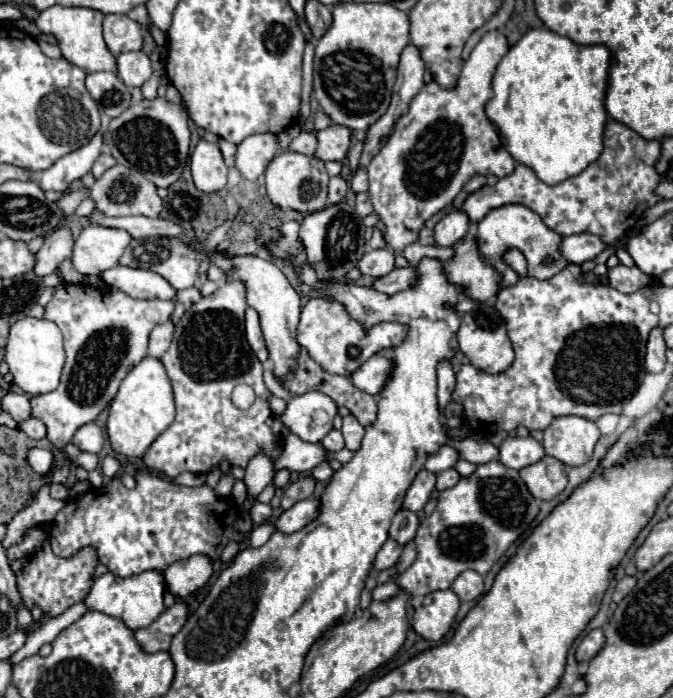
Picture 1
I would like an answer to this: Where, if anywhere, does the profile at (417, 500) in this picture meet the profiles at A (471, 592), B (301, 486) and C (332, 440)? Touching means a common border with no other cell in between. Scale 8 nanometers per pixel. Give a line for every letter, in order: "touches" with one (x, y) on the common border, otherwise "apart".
A: apart
B: apart
C: apart

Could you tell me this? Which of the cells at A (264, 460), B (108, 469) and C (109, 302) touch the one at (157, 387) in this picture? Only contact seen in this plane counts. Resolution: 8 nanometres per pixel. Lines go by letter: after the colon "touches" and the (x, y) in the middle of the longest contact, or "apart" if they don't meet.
A: apart
B: touches (117, 456)
C: touches (124, 378)

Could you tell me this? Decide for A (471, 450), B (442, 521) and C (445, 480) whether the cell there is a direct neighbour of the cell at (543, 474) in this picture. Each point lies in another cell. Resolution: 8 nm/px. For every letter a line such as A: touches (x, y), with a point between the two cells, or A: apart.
A: apart
B: touches (528, 488)
C: apart

